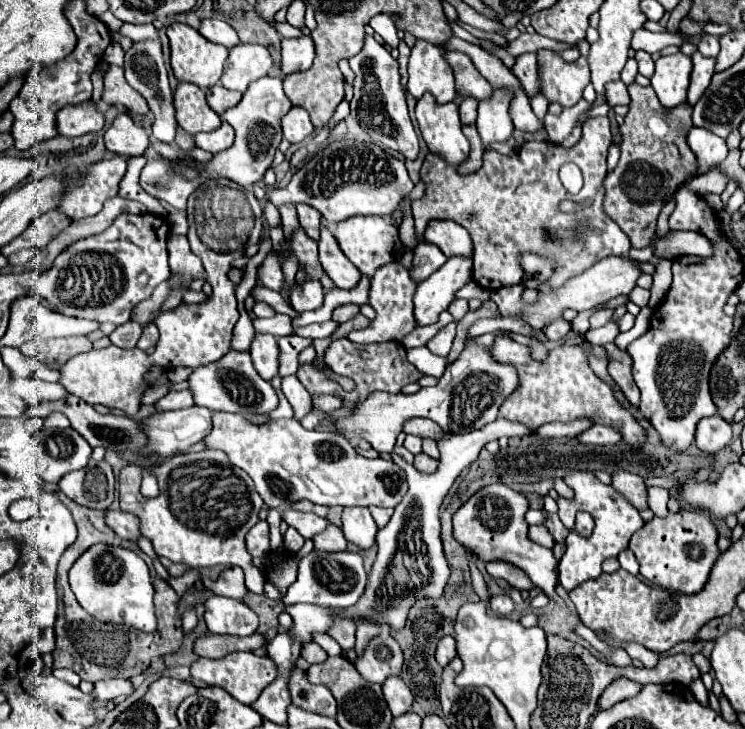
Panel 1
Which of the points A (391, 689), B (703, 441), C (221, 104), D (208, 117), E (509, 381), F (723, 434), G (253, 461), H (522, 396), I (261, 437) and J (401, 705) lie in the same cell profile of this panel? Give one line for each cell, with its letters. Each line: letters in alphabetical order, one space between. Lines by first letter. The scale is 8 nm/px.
A J
B F
C
D
E
G I
H

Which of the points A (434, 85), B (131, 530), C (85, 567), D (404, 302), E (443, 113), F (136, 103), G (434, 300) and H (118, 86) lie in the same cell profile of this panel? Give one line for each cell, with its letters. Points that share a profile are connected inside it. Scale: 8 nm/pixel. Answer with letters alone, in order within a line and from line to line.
A
B
C
D
E
F H
G

